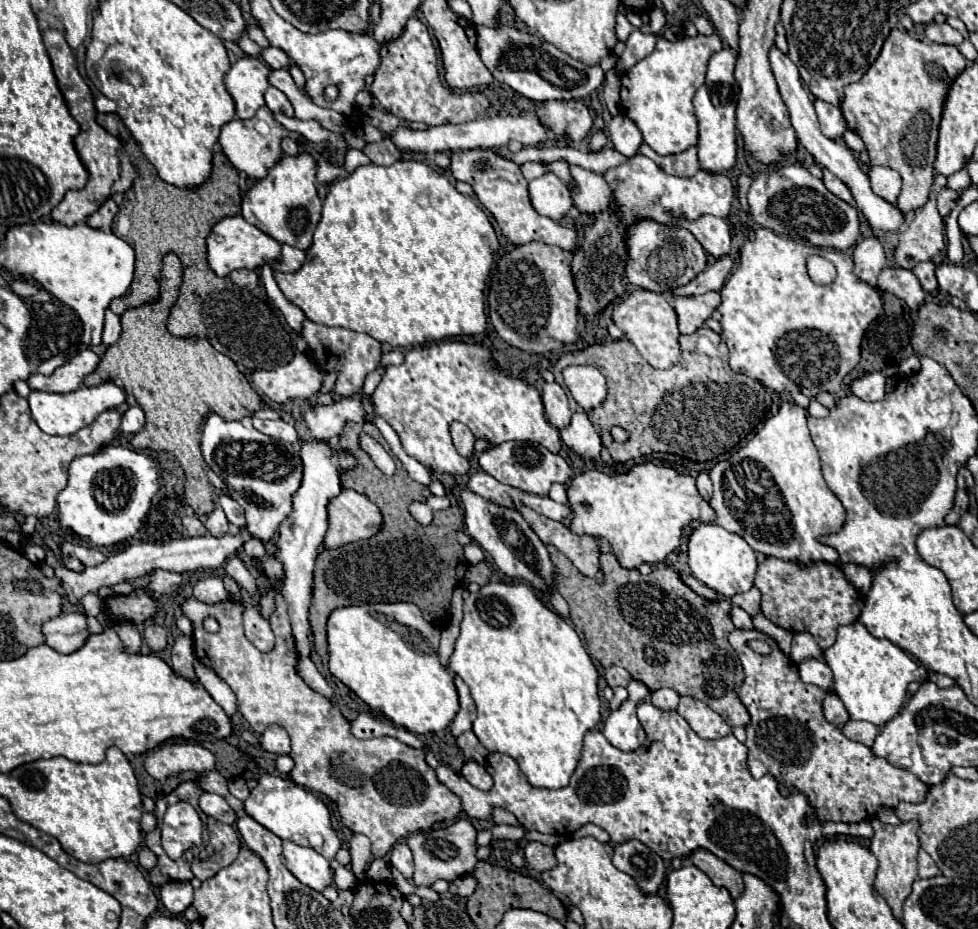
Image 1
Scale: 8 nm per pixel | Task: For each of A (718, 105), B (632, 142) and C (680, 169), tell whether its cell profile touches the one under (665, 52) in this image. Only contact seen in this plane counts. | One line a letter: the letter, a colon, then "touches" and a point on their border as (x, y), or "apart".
A: touches (695, 92)
B: touches (635, 124)
C: touches (666, 154)

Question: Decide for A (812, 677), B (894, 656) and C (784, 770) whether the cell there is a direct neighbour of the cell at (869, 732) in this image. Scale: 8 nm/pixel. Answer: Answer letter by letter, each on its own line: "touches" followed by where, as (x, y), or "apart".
A: apart
B: touches (868, 721)
C: touches (853, 740)

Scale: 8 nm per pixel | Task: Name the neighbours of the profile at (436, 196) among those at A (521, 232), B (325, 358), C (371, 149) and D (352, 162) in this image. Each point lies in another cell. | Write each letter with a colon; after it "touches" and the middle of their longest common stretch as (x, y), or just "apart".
A: touches (479, 203)
B: touches (344, 328)
C: touches (385, 166)
D: touches (359, 166)

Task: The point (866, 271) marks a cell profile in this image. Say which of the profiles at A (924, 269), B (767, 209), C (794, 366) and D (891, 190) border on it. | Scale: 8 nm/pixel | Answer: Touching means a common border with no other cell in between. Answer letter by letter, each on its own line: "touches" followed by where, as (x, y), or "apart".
A: apart
B: touches (856, 244)
C: touches (857, 275)
D: apart

